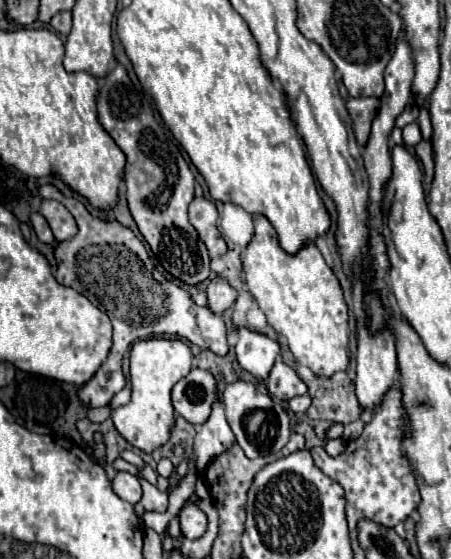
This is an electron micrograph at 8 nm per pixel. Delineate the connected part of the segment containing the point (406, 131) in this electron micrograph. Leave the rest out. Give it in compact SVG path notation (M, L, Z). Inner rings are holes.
M417 122L407 124L407 126L402 129L402 136L406 146L416 146L422 140L419 124L417 124Z

